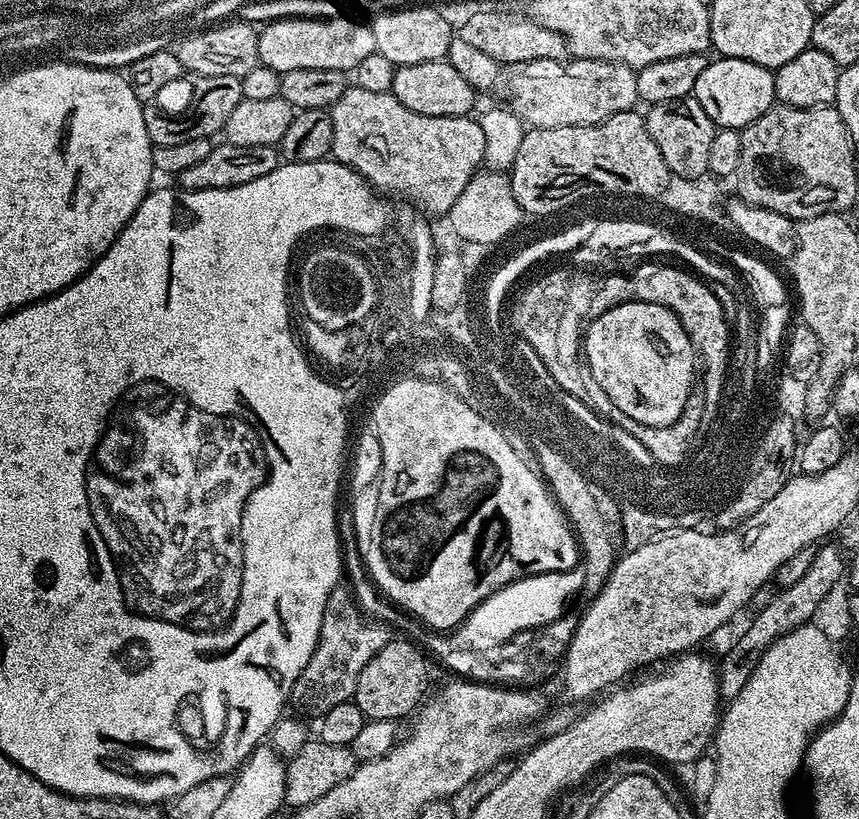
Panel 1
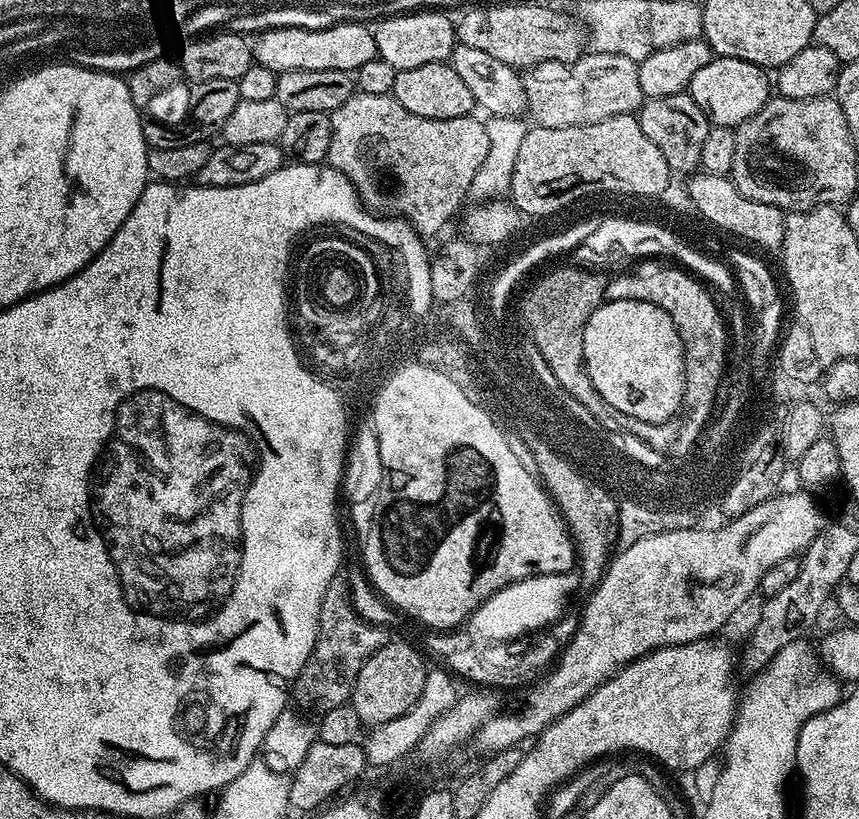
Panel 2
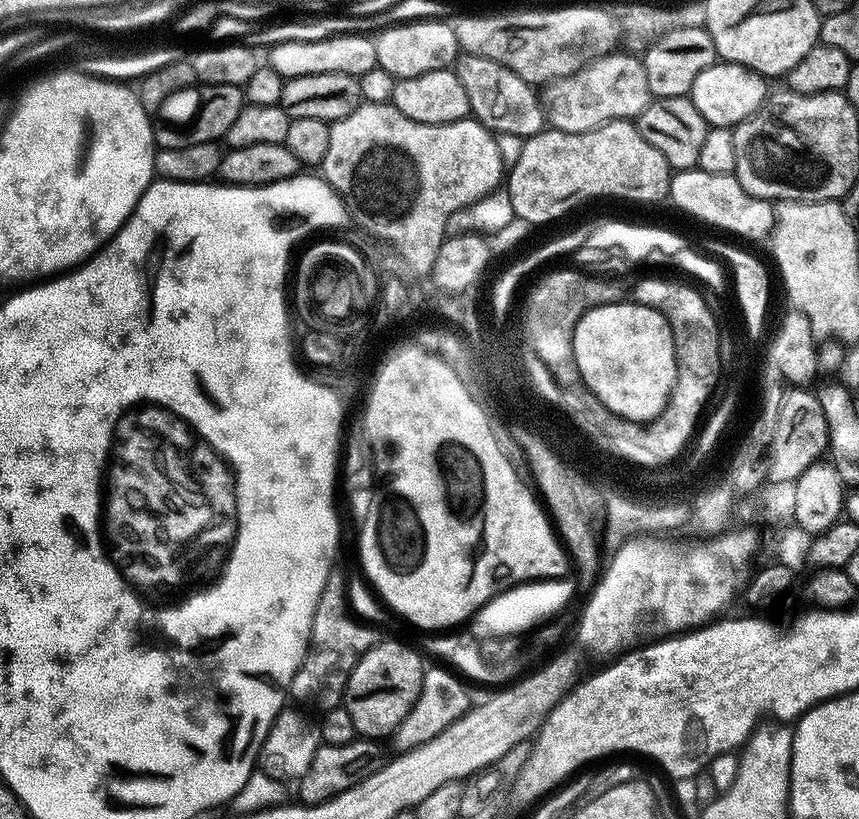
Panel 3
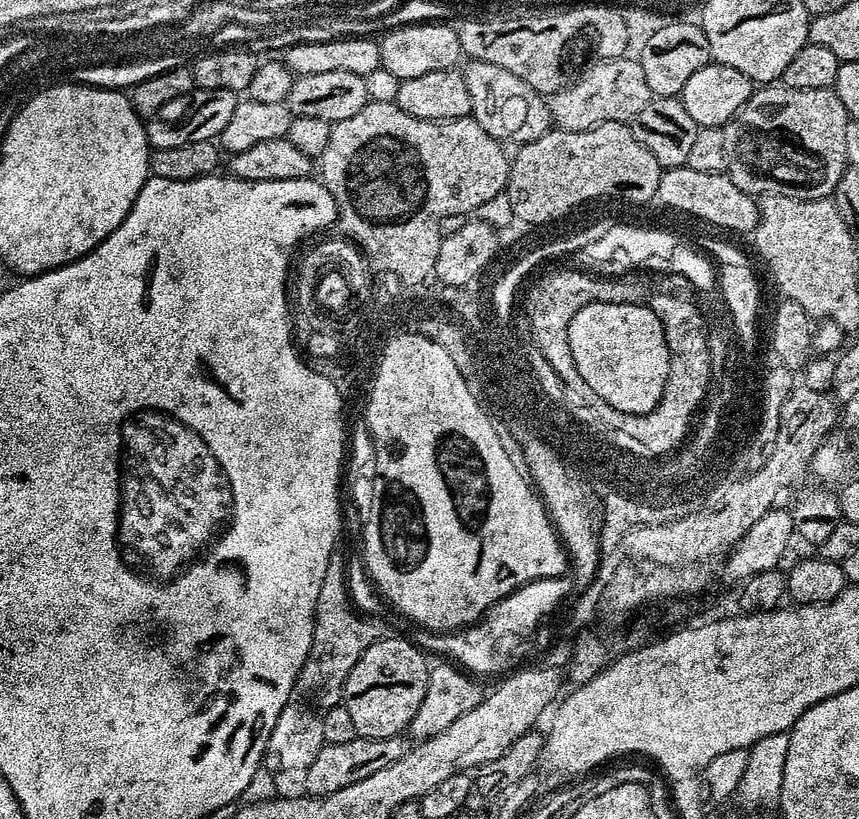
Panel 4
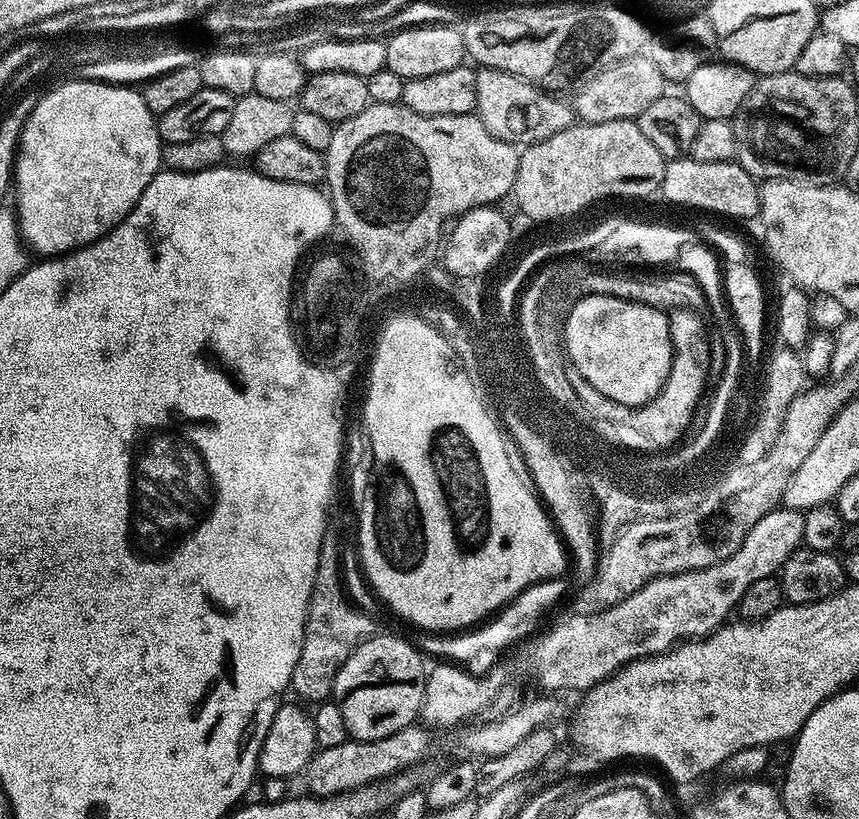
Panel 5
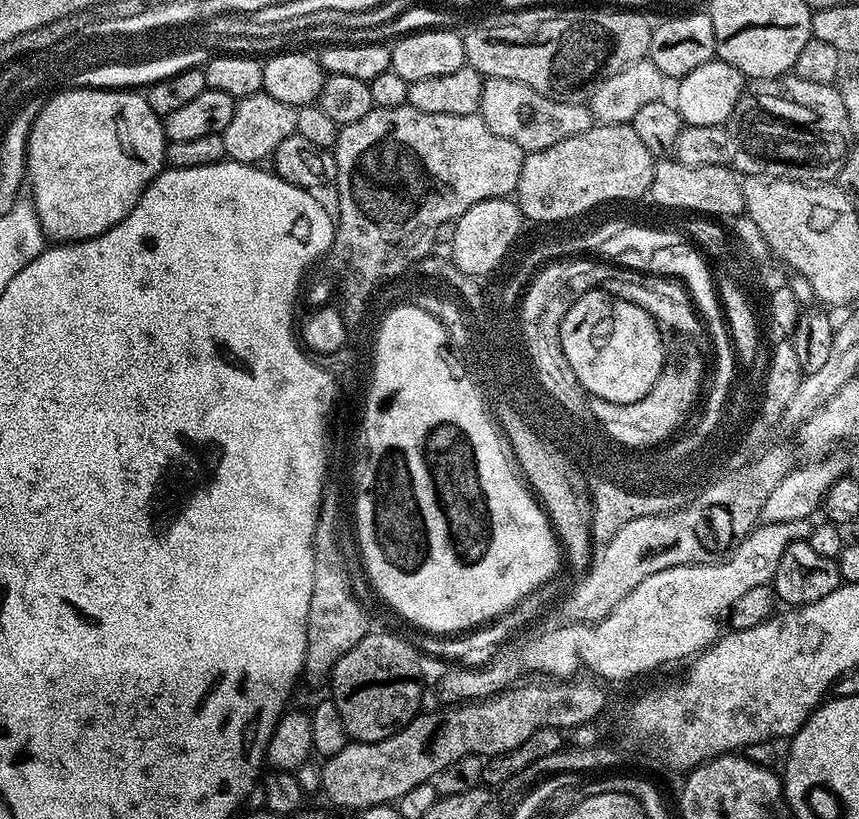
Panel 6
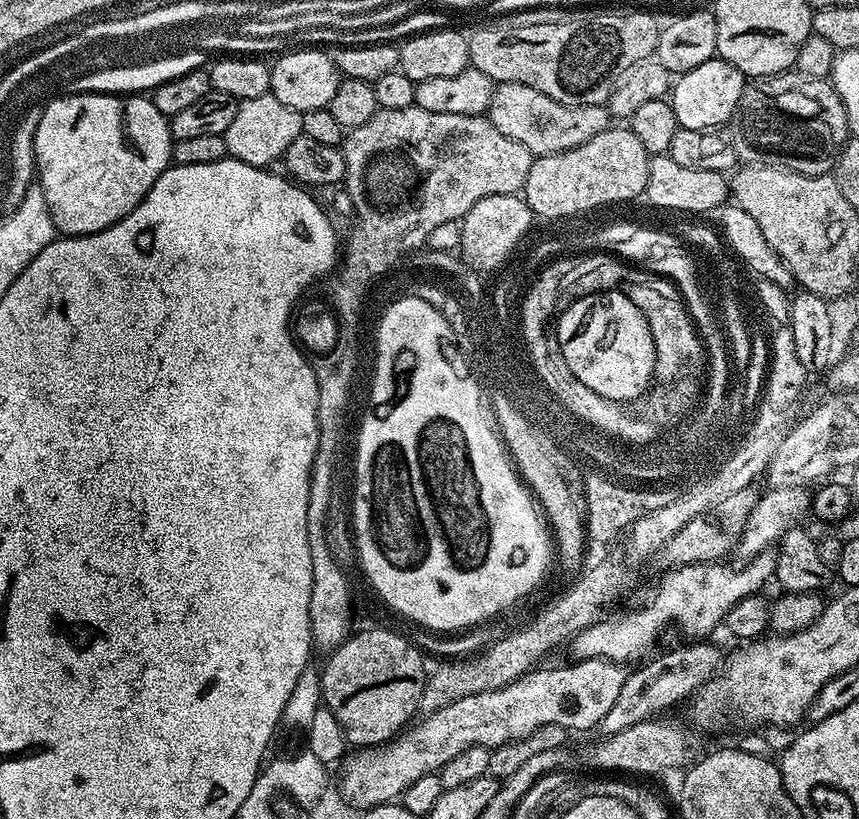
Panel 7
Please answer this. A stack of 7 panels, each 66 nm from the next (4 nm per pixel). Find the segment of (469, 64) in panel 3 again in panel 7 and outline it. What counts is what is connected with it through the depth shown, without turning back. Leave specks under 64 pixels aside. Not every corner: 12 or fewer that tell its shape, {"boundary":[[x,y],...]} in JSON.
{"boundary":[[518,82],[493,87],[494,130],[533,157],[582,146],[604,104],[559,104]]}

